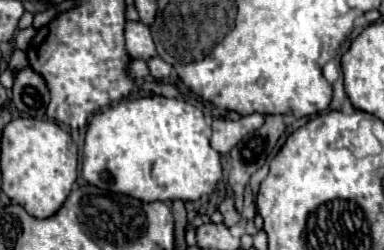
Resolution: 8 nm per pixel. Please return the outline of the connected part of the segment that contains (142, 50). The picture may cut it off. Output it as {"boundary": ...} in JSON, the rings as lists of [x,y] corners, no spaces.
{"boundary":[[[128,22],[126,24],[126,50],[134,60],[150,60],[156,56],[154,40],[150,28],[142,22]]]}

